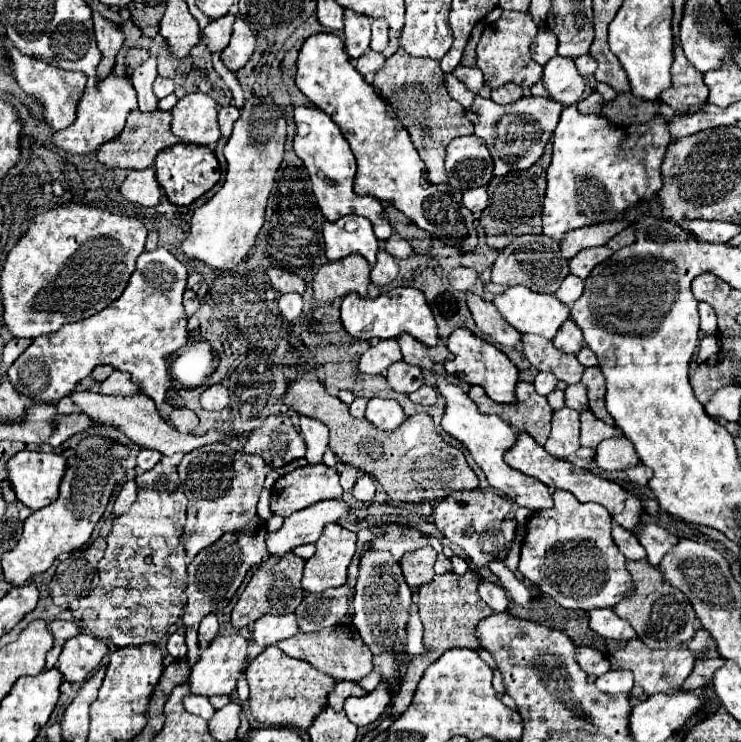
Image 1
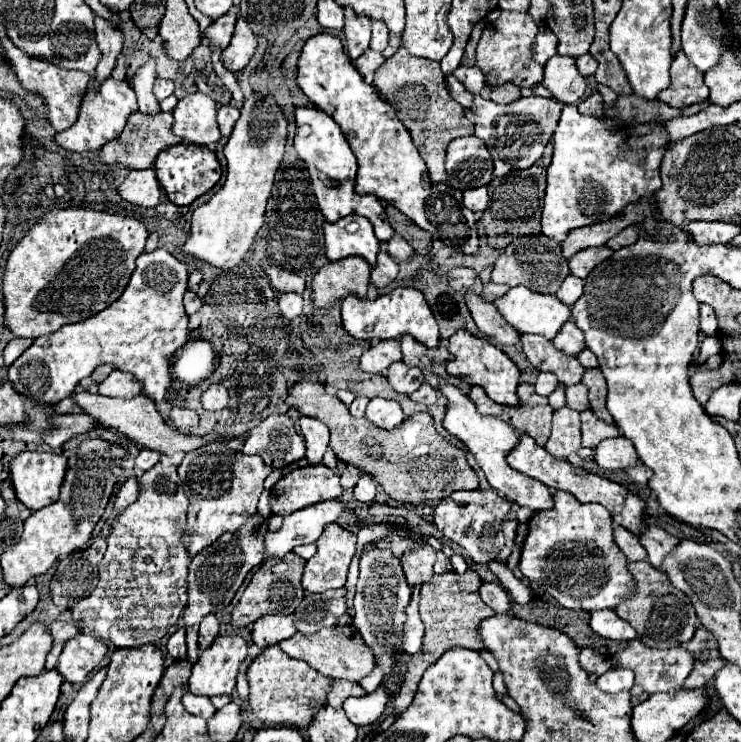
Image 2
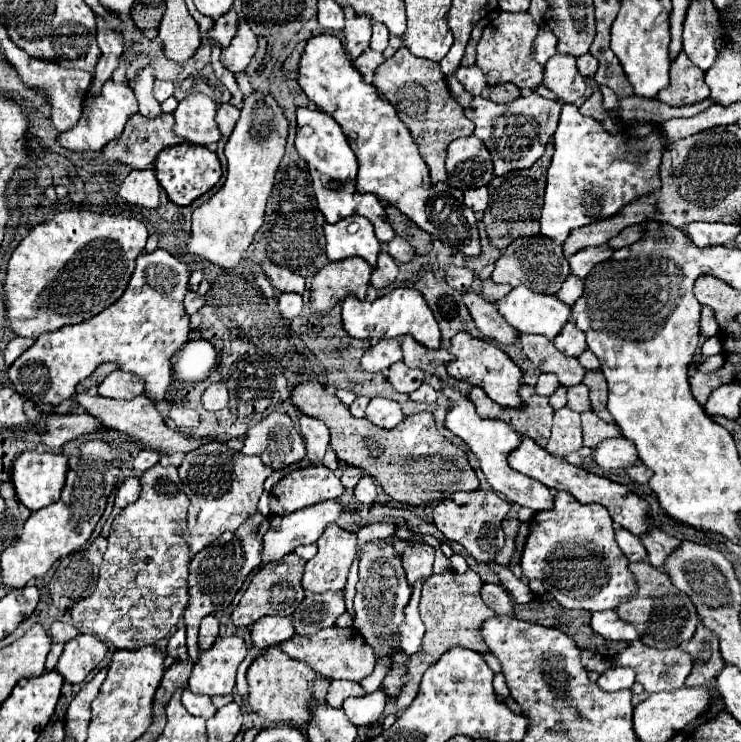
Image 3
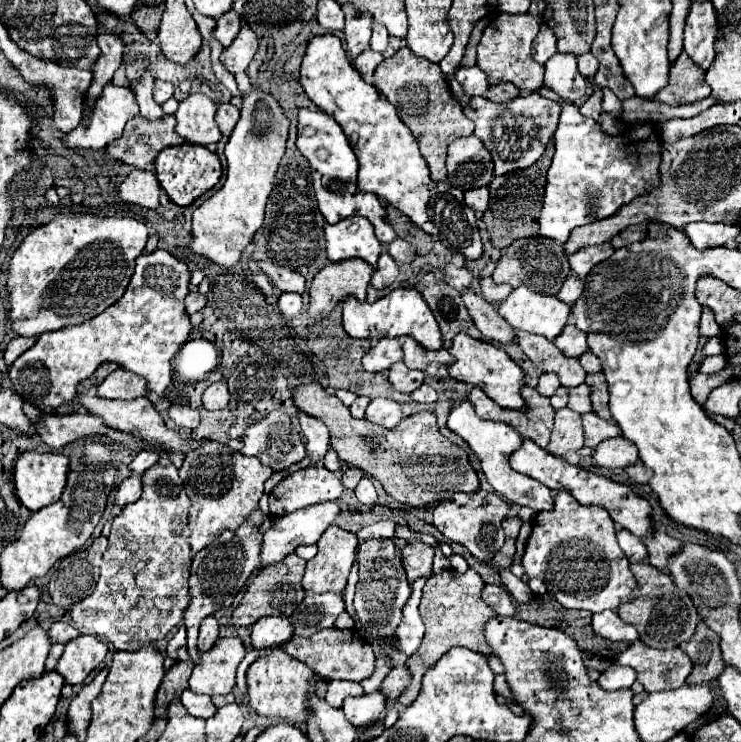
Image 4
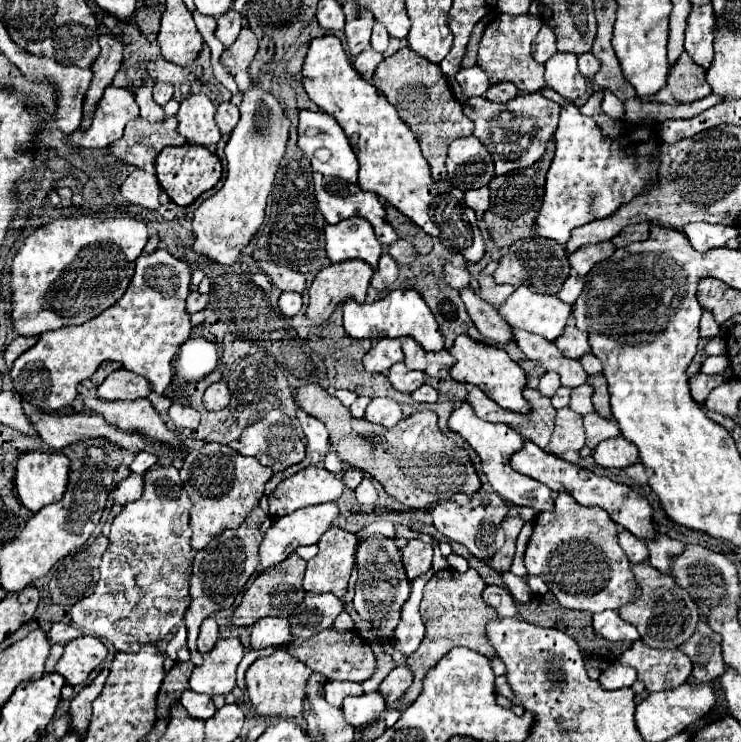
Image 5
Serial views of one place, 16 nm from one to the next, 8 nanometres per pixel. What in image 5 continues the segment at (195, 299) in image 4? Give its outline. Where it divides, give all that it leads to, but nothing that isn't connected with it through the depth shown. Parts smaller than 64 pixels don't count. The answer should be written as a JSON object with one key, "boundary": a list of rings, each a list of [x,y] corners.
{"boundary":[[[192,292],[188,296],[188,312],[194,314],[198,310],[204,310],[208,306],[208,294],[200,294],[200,292]]]}

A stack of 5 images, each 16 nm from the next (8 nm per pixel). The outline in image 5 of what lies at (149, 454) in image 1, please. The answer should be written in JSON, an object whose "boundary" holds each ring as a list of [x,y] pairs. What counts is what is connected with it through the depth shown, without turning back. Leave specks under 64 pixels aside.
{"boundary":[[[140,452],[140,454],[136,454],[134,462],[130,464],[130,472],[132,474],[144,474],[154,464],[156,464],[156,456],[148,456],[148,452]]]}

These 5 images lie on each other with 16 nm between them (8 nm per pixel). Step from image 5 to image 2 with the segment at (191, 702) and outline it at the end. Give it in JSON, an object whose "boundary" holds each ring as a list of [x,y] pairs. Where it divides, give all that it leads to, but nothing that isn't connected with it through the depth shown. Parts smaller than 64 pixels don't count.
{"boundary":[[[186,692],[186,694],[182,696],[182,704],[184,704],[184,708],[186,708],[190,714],[202,716],[202,718],[206,718],[206,720],[211,718],[216,712],[209,697],[196,696],[196,694],[192,694],[192,692]]]}

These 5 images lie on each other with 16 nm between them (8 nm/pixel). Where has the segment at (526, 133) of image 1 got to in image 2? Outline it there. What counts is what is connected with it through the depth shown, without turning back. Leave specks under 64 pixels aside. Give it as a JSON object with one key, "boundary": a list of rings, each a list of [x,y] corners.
{"boundary":[[[474,96],[472,106],[466,108],[466,118],[474,122],[476,136],[484,140],[488,152],[494,160],[494,176],[504,176],[510,170],[524,170],[530,168],[542,154],[544,146],[552,138],[558,118],[560,118],[562,104],[556,100],[540,98],[540,96],[526,96],[520,100],[514,100],[510,104],[496,104],[488,98]]]}

